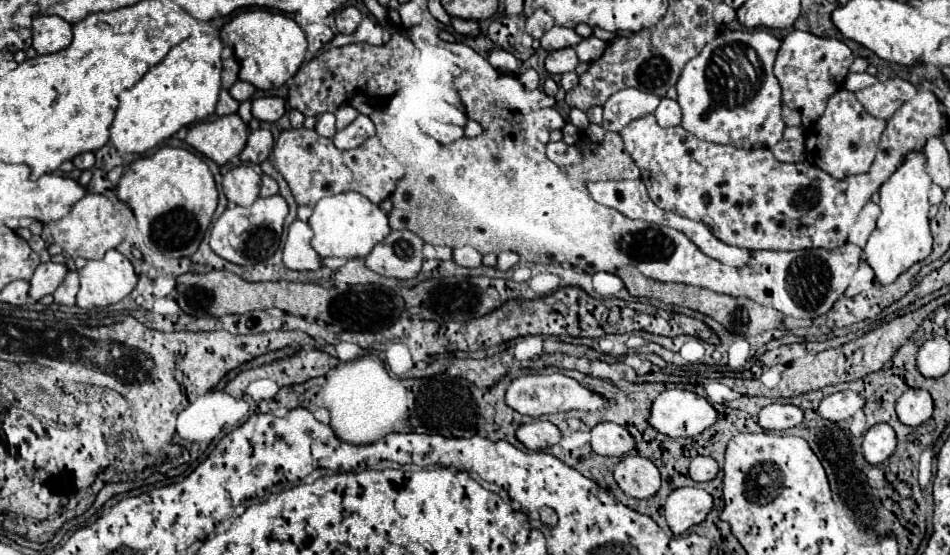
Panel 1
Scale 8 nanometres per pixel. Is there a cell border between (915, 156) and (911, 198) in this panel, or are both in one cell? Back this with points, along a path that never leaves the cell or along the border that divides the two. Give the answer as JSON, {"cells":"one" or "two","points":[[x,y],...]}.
{"cells":"one","points":[[915,177]]}

